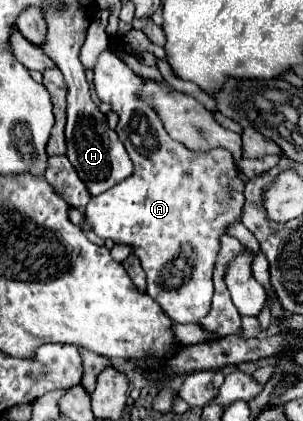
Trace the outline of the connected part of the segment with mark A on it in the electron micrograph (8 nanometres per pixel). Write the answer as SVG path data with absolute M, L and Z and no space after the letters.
M101 52L93 68L95 92L103 102L109 102L113 112L119 114L119 126L115 128L121 142L125 144L135 172L123 182L109 188L105 194L91 198L85 208L87 220L99 238L123 242L133 246L133 254L141 258L141 266L147 274L147 294L167 312L171 320L201 320L211 308L213 296L213 264L219 250L219 236L225 234L227 226L241 216L243 208L243 182L237 178L233 156L225 148L211 148L207 152L193 152L185 144L173 140L159 114L141 96L143 82L133 74L113 52Z

